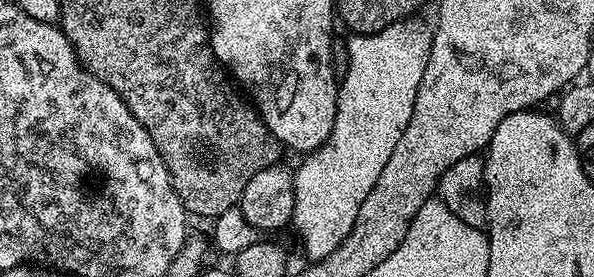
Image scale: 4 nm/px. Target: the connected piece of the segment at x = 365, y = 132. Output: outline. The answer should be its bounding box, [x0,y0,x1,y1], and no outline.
[290,17,432,261]

